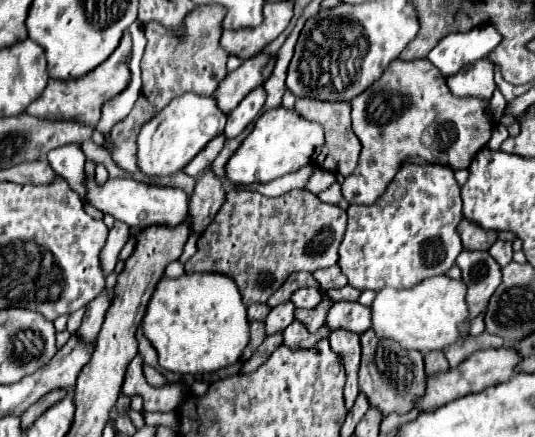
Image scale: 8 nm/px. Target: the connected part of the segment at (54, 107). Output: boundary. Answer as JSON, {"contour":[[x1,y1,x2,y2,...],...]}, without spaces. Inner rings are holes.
{"contour":[[126,32,122,36,120,46,106,62,102,62,102,66,94,68,90,74,76,80,50,80,40,98,36,98,26,112,46,120,72,120,72,122,82,122,86,126,96,126,100,120,102,104,118,96,130,84,130,68,126,64,130,52,132,52,132,38,130,32]]}

